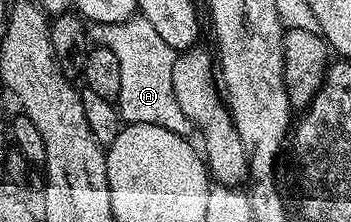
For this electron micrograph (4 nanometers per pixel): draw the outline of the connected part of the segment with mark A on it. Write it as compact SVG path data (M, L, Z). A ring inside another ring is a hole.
M135 17L122 23L95 23L89 28L88 35L95 44L112 49L116 61L120 61L120 93L116 106L123 124L160 125L160 129L168 129L177 135L191 134L192 125L184 117L184 109L176 105L176 93L172 89L172 65L176 53L164 45L147 19Z

